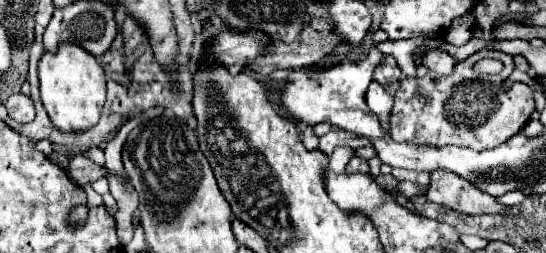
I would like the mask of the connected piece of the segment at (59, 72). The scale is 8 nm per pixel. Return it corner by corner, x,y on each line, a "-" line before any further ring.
63,42
55,54
43,54
39,60
39,90
55,128
63,132
81,132
97,124
105,104
105,74
93,54
87,54
73,42

